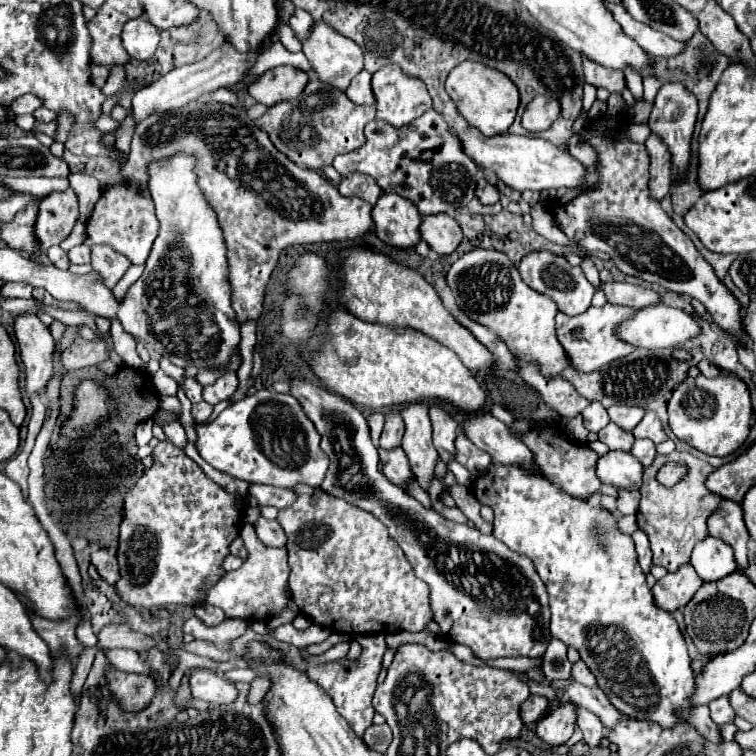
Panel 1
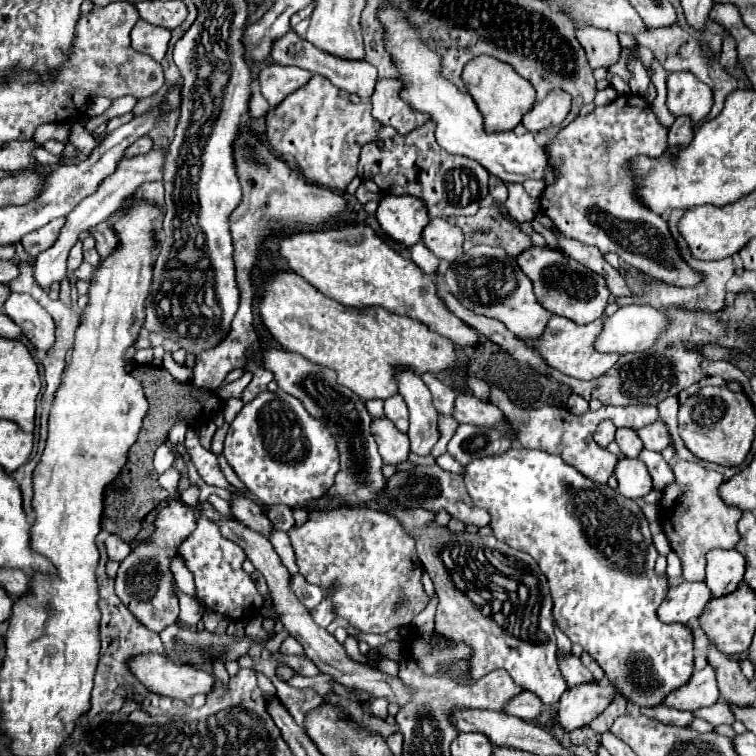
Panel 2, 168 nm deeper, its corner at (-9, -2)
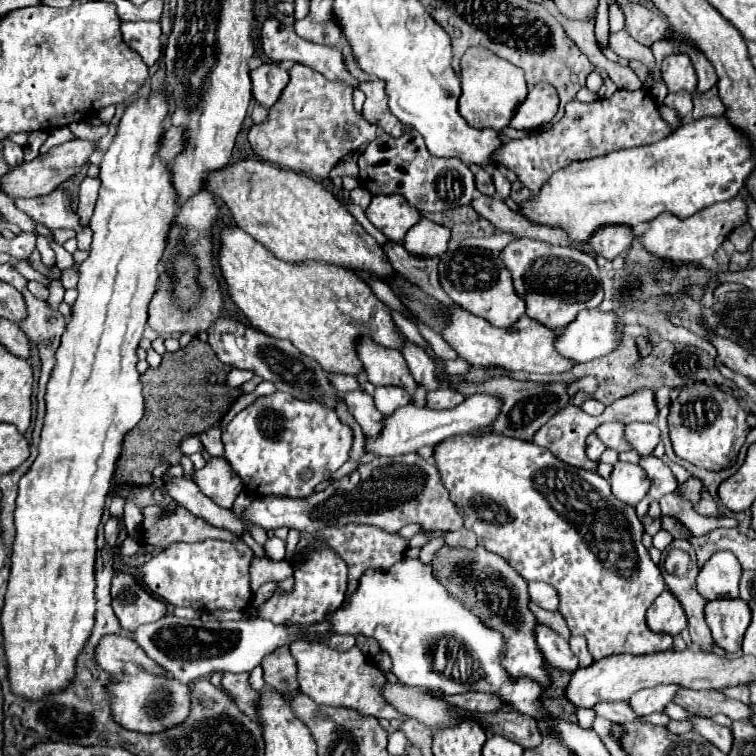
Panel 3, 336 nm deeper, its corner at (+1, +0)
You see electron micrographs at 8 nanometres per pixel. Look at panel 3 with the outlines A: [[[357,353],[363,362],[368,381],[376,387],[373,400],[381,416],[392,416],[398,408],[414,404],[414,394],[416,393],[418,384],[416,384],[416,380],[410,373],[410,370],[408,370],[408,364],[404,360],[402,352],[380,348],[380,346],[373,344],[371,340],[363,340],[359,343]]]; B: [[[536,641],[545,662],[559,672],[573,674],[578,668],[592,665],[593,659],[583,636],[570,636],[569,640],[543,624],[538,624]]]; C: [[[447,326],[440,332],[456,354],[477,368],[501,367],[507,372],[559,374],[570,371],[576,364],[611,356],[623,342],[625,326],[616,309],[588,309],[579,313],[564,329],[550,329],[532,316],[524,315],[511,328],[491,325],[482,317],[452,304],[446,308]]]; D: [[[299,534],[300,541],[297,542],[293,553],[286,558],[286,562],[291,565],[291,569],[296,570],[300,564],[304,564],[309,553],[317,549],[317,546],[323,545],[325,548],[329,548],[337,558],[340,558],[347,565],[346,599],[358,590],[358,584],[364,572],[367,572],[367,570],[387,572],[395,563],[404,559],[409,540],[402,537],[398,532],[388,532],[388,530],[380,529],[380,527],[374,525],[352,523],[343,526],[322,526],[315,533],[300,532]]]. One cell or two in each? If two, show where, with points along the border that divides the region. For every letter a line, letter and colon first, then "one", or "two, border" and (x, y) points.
A: two, border (376, 387), (381, 385), (384, 387), (400, 387), (407, 393), (409, 403)
B: two, border (568, 640), (568, 646), (576, 657), (579, 667)
C: two, border (560, 330), (555, 340), (555, 348), (561, 354), (577, 363)
D: one

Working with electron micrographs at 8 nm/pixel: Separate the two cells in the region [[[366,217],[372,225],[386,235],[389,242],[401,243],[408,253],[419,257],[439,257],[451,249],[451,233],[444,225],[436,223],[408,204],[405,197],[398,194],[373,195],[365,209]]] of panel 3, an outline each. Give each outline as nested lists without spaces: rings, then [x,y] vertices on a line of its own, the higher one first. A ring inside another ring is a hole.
[[[398,194],[373,195],[365,214],[372,225],[386,235],[389,242],[401,244],[409,229],[423,217],[423,213]]]
[[[426,216],[420,218],[404,236],[403,246],[408,253],[419,257],[439,257],[451,249],[451,233],[444,225]]]

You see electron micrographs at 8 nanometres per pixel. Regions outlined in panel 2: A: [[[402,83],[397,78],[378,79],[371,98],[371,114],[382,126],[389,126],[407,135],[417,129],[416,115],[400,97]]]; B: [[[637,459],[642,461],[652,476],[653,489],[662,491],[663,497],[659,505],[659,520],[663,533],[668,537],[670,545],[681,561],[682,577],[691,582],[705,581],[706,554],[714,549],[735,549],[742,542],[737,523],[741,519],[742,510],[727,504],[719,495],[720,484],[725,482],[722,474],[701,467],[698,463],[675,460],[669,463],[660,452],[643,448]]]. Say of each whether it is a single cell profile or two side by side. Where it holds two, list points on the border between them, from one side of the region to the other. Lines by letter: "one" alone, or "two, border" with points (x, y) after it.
A: one
B: two, border (671, 463), (670, 468), (674, 475), (674, 480), (663, 491)

